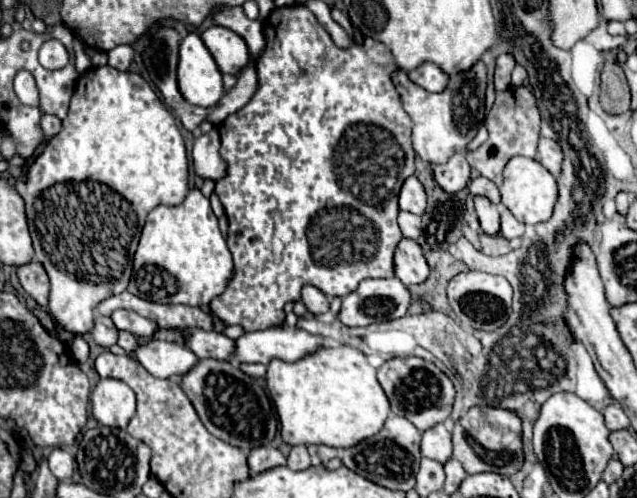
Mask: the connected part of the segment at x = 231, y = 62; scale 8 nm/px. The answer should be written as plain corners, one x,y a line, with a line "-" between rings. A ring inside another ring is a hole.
211,26
201,34
201,38
223,74
237,76
247,66
249,48
245,40
233,30
223,26

